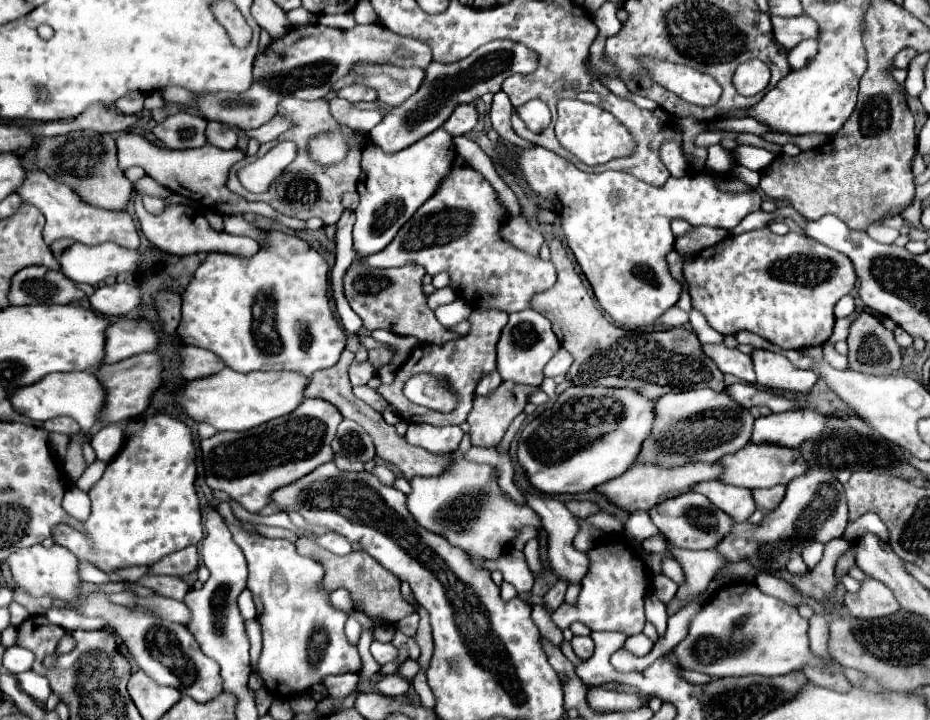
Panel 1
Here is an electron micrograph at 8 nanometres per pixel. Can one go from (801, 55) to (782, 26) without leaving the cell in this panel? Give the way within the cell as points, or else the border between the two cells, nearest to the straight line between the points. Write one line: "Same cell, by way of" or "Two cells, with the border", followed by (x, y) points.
Two cells, with the border (789, 51), (792, 50), (792, 48), (798, 46), (798, 44), (801, 44), (804, 40), (817, 40)

